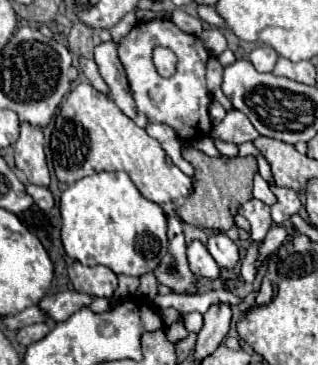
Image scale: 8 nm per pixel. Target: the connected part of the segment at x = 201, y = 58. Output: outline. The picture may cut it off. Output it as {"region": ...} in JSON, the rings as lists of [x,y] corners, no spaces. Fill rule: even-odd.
{"region":[[[167,18],[137,22],[133,30],[119,42],[119,58],[125,68],[133,100],[137,108],[143,114],[147,114],[149,122],[169,124],[183,140],[195,140],[211,132],[211,120],[209,120],[211,96],[205,86],[205,68],[207,68],[209,52],[205,50],[203,42],[197,36],[179,30]],[[157,44],[171,48],[179,58],[177,72],[171,78],[159,76],[153,66],[151,52]]]}

